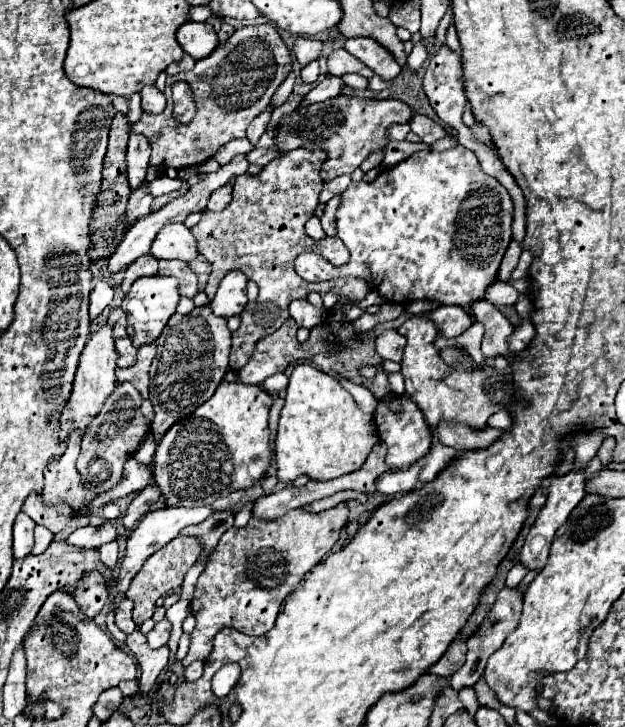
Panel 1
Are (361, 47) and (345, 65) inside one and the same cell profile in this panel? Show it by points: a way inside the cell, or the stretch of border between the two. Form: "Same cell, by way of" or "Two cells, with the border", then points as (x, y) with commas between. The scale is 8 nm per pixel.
Two cells, with the border (343, 50), (347, 51), (351, 57), (361, 60), (368, 68), (372, 68), (375, 75)

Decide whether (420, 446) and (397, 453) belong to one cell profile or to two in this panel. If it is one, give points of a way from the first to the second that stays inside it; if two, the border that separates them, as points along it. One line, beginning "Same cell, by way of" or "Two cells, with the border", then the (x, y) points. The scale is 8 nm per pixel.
Same cell, by way of (411, 455)

